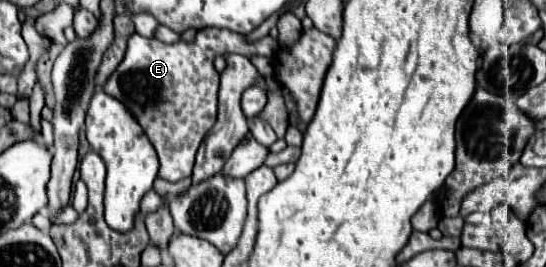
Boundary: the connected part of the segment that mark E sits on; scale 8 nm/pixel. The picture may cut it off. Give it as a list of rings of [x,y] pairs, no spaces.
[[[215,27],[201,29],[191,43],[179,39],[171,45],[135,33],[129,37],[125,59],[111,73],[103,85],[103,91],[119,99],[131,111],[131,115],[135,115],[137,123],[143,127],[159,155],[159,177],[175,183],[191,175],[197,147],[217,119],[219,73],[213,67],[213,59],[225,53],[271,57],[277,45],[277,39],[269,35],[257,41],[249,41],[247,35]]]

